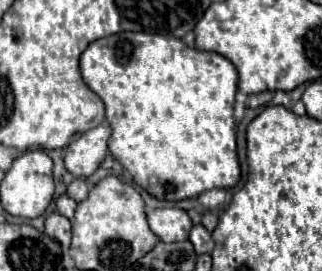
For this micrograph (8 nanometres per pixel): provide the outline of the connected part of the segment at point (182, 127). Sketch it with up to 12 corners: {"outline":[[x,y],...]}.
{"outline":[[117,32],[81,54],[151,196],[239,182],[237,68]]}

